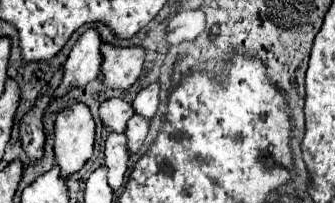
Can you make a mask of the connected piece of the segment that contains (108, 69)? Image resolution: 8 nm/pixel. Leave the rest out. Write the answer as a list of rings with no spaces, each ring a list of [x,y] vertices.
[[[101,47],[101,81],[109,89],[129,89],[141,75],[145,51],[141,47]]]

